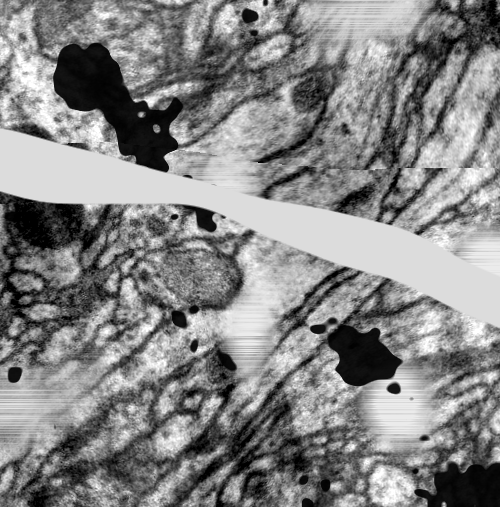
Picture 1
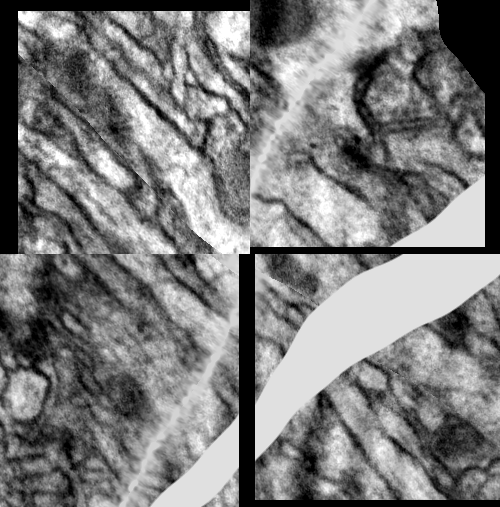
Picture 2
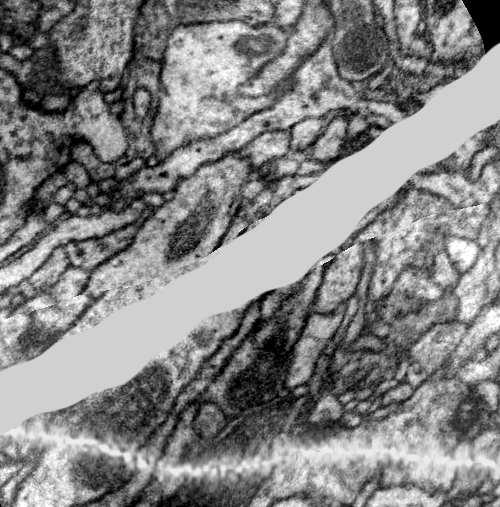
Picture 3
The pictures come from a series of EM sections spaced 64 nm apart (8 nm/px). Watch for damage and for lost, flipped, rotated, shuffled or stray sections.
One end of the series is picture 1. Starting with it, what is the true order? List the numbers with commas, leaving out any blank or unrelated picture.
1, 2, 3

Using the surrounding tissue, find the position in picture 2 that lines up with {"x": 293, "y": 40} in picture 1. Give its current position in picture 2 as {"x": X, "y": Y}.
{"x": 494, "y": 295}

